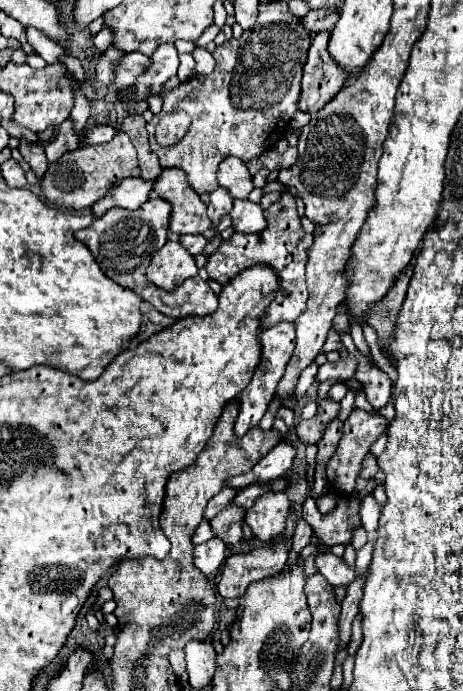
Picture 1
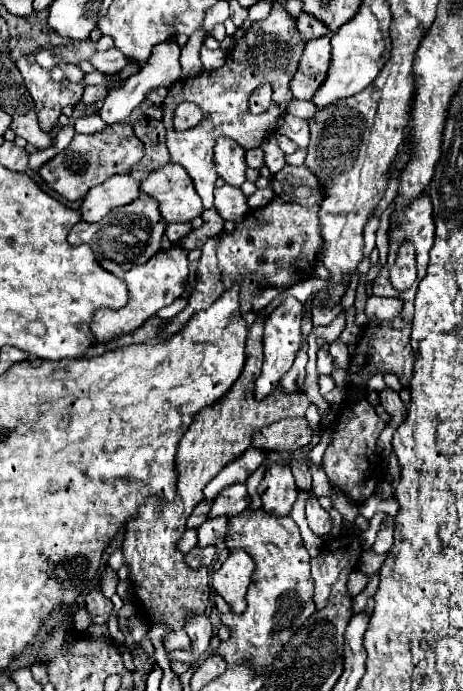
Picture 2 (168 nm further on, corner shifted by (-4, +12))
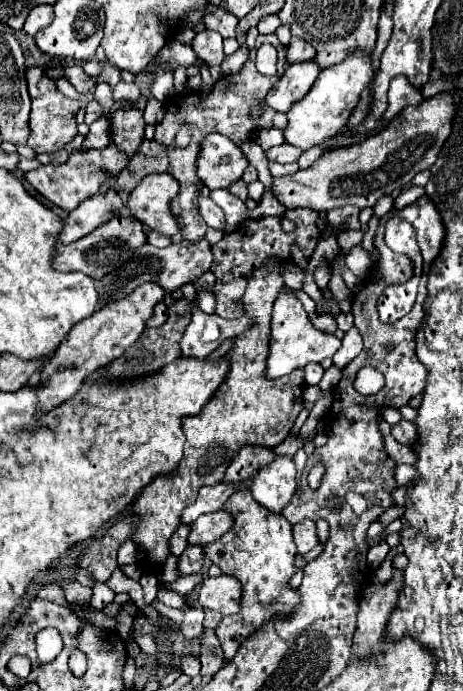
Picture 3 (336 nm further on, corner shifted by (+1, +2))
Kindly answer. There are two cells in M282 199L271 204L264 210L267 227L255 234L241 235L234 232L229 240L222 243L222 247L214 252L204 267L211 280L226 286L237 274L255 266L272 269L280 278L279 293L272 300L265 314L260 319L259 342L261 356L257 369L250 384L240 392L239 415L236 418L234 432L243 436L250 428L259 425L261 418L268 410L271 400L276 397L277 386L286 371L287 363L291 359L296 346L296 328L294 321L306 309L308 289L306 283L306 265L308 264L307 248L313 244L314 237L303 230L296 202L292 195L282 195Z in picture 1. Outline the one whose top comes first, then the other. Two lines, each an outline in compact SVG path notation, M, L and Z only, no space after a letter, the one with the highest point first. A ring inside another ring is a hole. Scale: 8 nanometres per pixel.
M282 195L282 199L271 204L264 210L267 227L255 234L241 235L234 232L229 240L222 243L222 247L214 252L204 267L211 280L226 286L237 274L255 266L272 269L280 278L279 293L272 300L265 314L260 319L260 328L267 329L279 322L291 322L297 319L306 309L308 289L306 283L306 265L308 264L307 248L313 244L314 237L303 230L296 202L292 195Z
M279 322L267 329L262 329L259 333L259 342L261 343L261 356L257 369L255 369L253 379L250 384L240 392L239 415L236 418L234 432L243 436L250 428L259 425L261 418L268 410L271 400L276 397L277 386L286 371L287 363L291 359L292 352L296 346L296 328L295 323Z

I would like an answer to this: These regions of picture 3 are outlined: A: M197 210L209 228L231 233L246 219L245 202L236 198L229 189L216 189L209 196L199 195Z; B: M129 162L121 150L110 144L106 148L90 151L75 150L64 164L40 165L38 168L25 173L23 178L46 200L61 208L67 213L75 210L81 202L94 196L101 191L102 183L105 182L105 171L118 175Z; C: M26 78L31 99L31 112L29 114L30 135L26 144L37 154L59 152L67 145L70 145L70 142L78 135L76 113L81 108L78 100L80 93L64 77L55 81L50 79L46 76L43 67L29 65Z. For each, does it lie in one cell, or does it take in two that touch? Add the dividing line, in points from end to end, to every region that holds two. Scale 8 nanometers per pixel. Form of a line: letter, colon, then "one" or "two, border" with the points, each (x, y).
A: two, border (208, 197), (223, 212), (224, 230)
B: one
C: two, border (55, 81), (55, 85), (63, 93), (78, 101)

